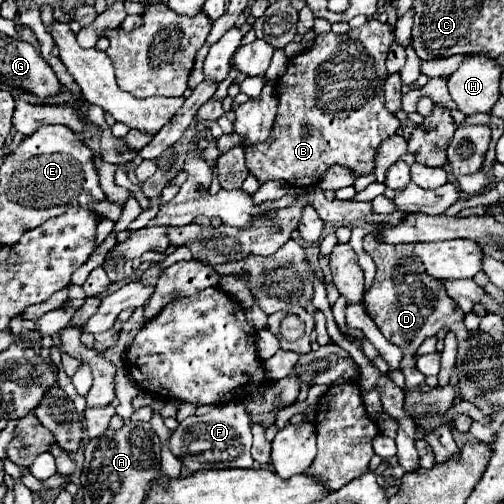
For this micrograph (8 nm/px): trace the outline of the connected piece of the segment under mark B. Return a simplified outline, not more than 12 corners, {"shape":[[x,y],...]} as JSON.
{"shape":[[369,19],[317,35],[275,89],[259,183],[371,173],[401,125],[381,95],[393,41]]}

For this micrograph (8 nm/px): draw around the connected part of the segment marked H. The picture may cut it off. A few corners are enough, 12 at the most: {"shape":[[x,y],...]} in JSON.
{"shape":[[469,55],[447,87],[465,115],[489,113],[501,65]]}

